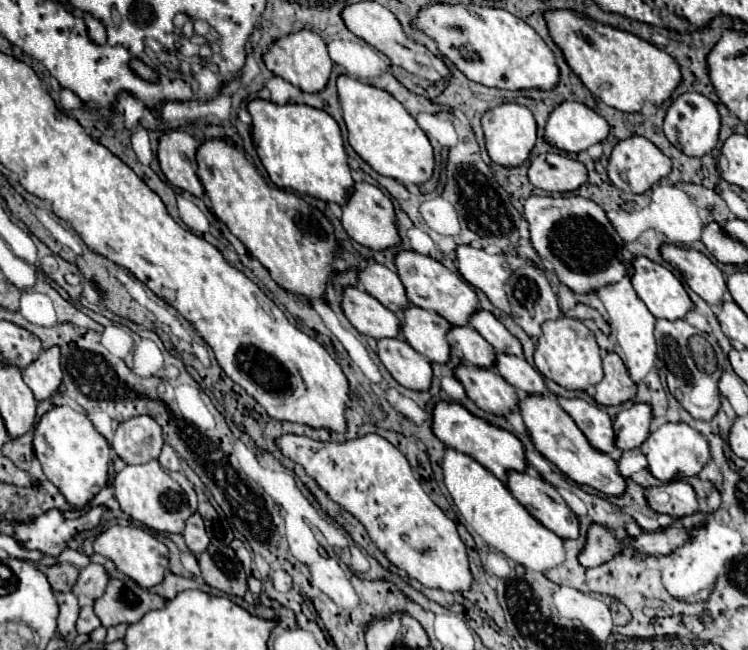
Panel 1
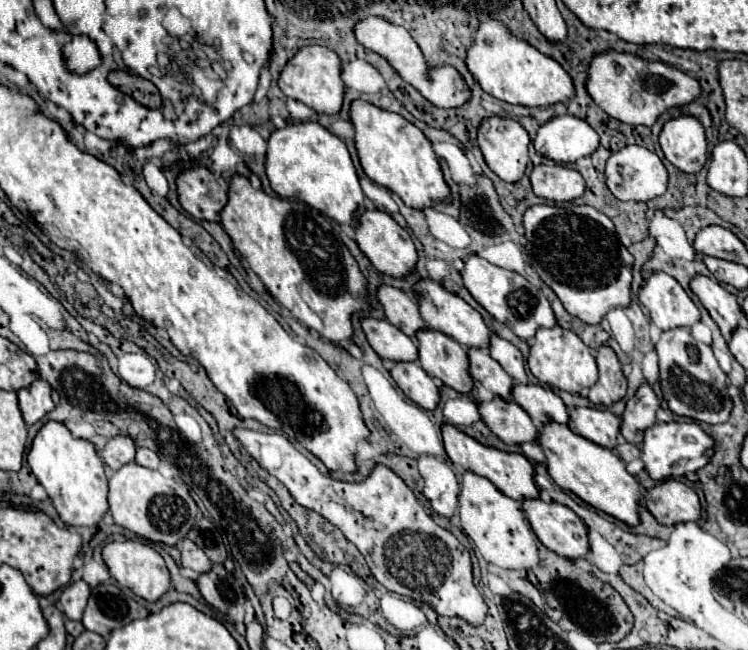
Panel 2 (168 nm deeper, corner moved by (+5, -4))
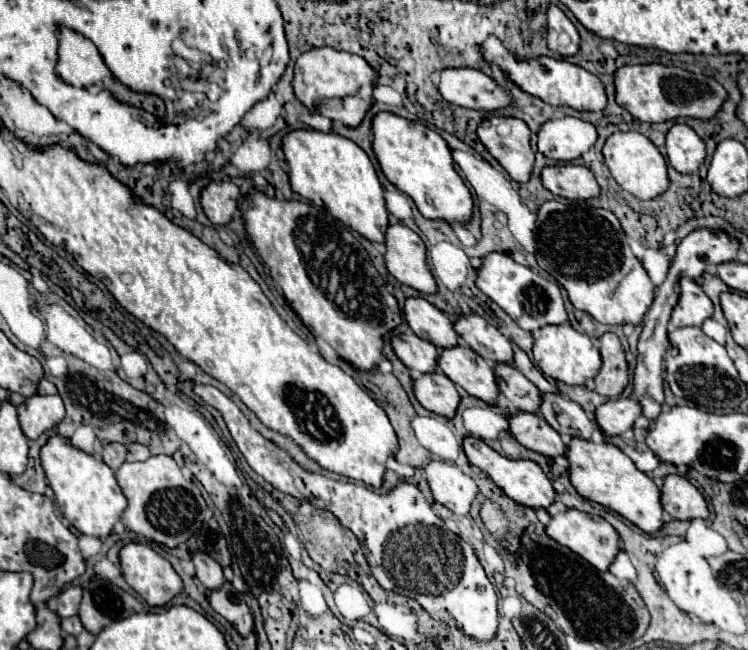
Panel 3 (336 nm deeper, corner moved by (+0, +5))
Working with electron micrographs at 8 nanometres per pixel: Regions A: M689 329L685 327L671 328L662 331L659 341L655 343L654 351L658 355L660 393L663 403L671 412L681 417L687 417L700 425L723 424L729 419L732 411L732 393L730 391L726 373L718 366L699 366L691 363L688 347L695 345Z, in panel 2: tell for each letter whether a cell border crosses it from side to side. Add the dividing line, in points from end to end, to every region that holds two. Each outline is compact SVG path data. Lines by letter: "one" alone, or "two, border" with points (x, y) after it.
A: one

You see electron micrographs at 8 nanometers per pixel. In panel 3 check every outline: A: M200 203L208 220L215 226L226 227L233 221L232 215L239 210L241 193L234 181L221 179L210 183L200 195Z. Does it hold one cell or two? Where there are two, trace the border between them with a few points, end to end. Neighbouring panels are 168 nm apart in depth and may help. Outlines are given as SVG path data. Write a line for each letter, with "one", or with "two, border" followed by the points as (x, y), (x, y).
A: one

